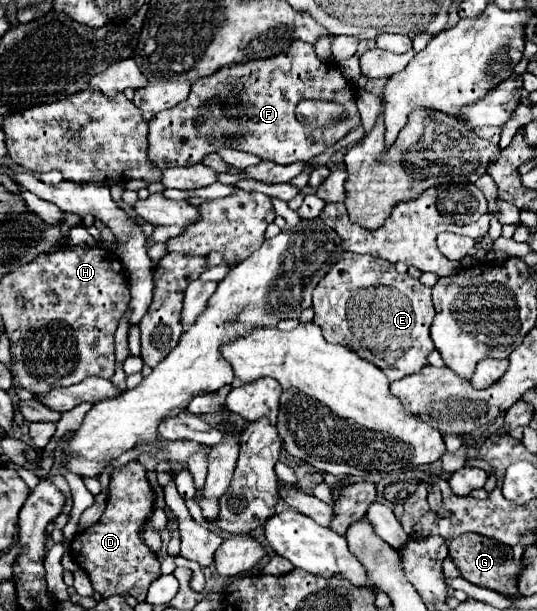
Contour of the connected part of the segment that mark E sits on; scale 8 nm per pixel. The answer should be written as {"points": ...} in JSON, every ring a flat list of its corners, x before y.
{"points":[[343,252,331,272,313,290,313,322,331,344,345,344,361,358,373,362,395,382,427,366,427,356,435,350,429,326,435,310,431,288,409,274,399,274,393,264,369,254]]}

